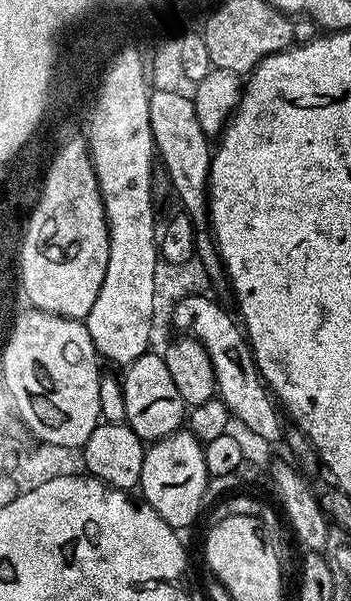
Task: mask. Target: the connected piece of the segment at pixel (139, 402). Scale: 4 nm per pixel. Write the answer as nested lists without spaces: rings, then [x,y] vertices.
[[[148,351],[140,355],[131,365],[125,366],[120,380],[123,389],[125,424],[144,443],[153,443],[179,432],[188,417],[188,406],[176,391],[176,382],[168,372],[168,363],[161,352]]]

